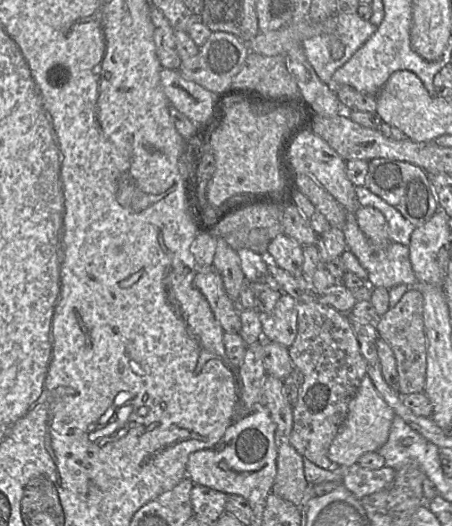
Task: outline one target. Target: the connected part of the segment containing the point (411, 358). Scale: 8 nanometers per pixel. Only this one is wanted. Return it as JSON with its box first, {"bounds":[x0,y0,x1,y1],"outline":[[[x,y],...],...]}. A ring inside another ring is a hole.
{"bounds":[375,287,427,396],"outline":[[[417,287],[409,288],[399,302],[375,321],[379,337],[391,347],[398,372],[398,393],[406,396],[425,389],[427,370],[426,332],[423,321],[423,296]]]}

